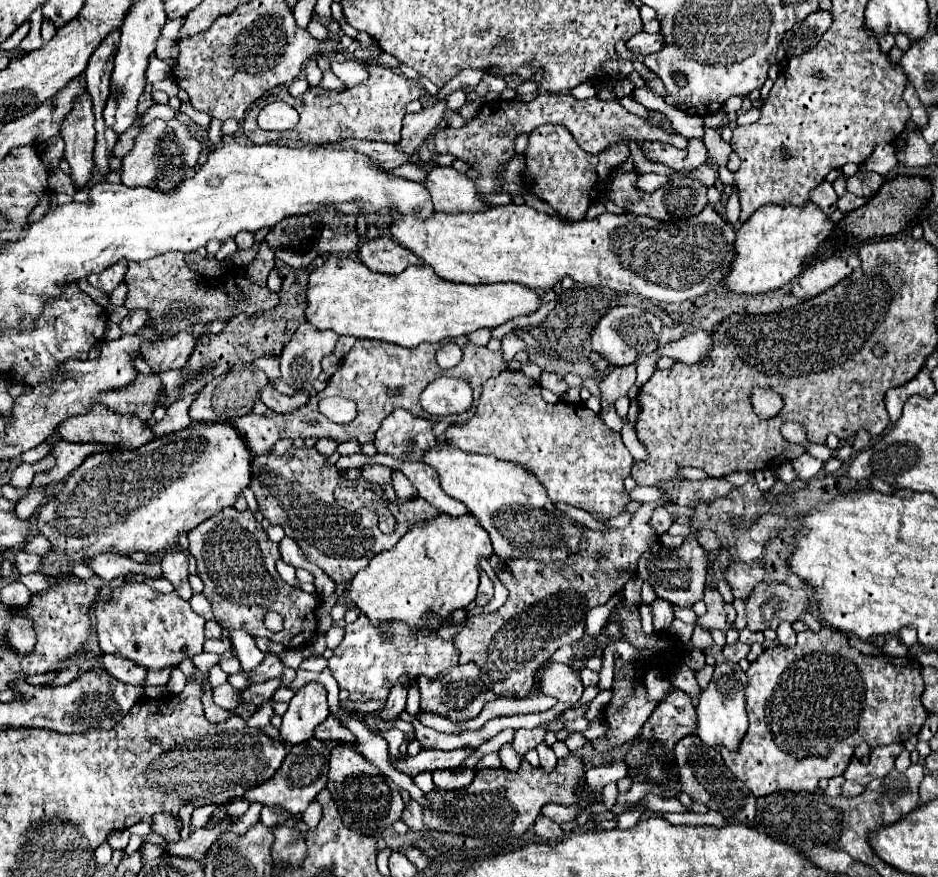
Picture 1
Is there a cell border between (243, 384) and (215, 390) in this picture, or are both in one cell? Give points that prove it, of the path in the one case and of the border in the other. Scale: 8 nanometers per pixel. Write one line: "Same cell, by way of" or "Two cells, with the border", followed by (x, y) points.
Same cell, by way of (229, 382)

